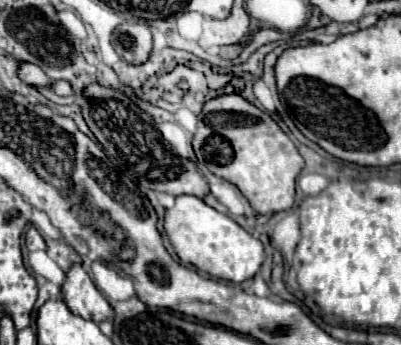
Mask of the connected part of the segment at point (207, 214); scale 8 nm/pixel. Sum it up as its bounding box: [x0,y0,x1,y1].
[164,194,266,284]

